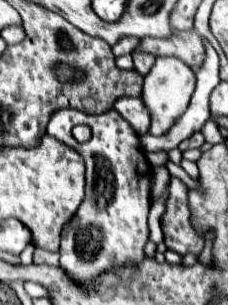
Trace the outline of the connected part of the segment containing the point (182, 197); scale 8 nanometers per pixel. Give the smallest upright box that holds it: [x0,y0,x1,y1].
[161,177,203,255]

